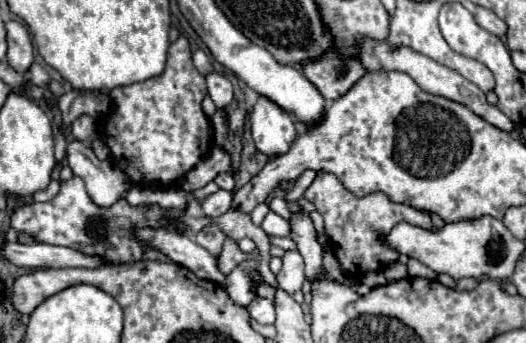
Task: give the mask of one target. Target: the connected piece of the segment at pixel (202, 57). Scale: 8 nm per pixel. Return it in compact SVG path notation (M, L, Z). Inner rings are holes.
M197 50L197 52L193 54L193 64L195 64L195 68L197 68L203 76L207 76L209 72L213 72L213 66L211 66L211 62L209 62L209 58L207 58L207 54L205 54L203 50Z

